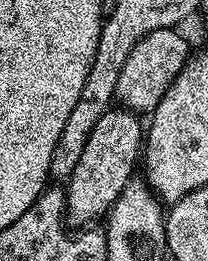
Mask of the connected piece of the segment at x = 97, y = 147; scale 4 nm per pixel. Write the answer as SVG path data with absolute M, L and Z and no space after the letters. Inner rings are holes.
M114 106L104 113L100 122L96 122L92 134L88 134L88 146L84 146L84 154L80 154L80 163L76 166L74 173L68 177L68 183L65 185L66 216L78 223L75 225L90 226L101 221L109 213L116 198L120 198L120 190L124 190L124 186L135 175L134 167L137 164L139 167L140 153L144 148L144 124L143 121L141 124L138 120L141 119L135 113Z

